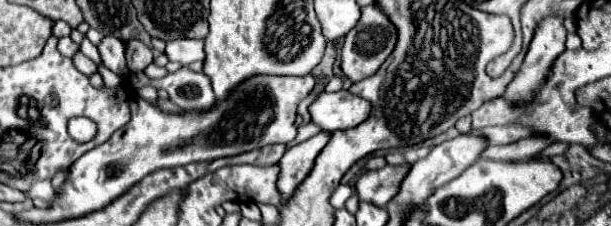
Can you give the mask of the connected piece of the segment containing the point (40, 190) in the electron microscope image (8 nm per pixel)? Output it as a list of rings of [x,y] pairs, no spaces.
[[[44,179],[44,181],[34,181],[32,183],[32,187],[30,187],[30,191],[26,193],[30,199],[34,199],[34,197],[40,197],[40,199],[44,199],[44,201],[50,201],[52,197],[54,197],[54,187],[52,187],[52,181],[50,179]]]

